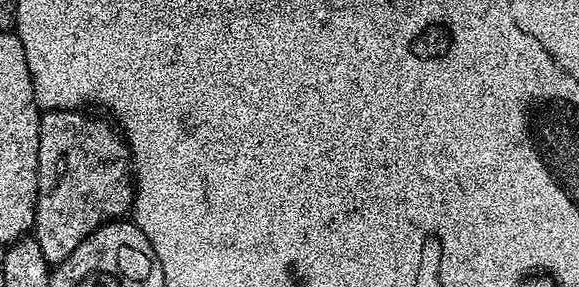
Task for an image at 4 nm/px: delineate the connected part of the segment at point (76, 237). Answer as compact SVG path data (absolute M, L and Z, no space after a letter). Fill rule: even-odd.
M46 110L40 116L38 147L38 201L34 207L32 235L40 242L44 258L57 266L100 226L123 219L134 206L132 153L125 136L109 119L89 116L86 110Z

